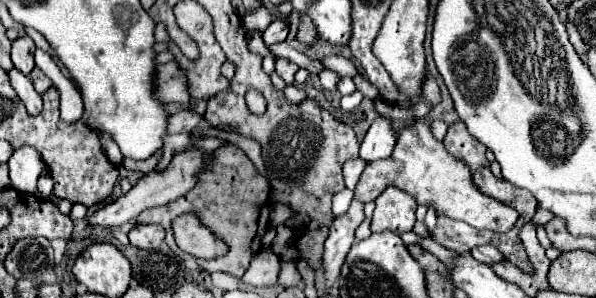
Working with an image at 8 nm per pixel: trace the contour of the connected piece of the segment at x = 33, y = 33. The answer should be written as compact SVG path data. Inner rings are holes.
M25 27L24 34L31 37L38 48L47 50L48 54L50 54L53 58L56 58L55 52L53 51L53 49L51 49L50 45L39 32L34 29Z

